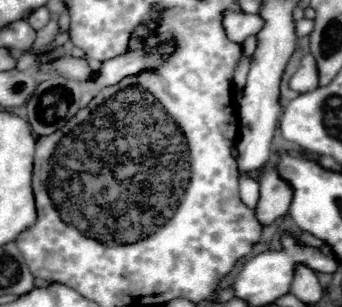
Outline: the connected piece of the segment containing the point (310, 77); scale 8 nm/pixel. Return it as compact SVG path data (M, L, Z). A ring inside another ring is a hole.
M312 54L302 58L298 72L290 80L290 88L296 92L310 92L312 88L318 88L318 68Z

